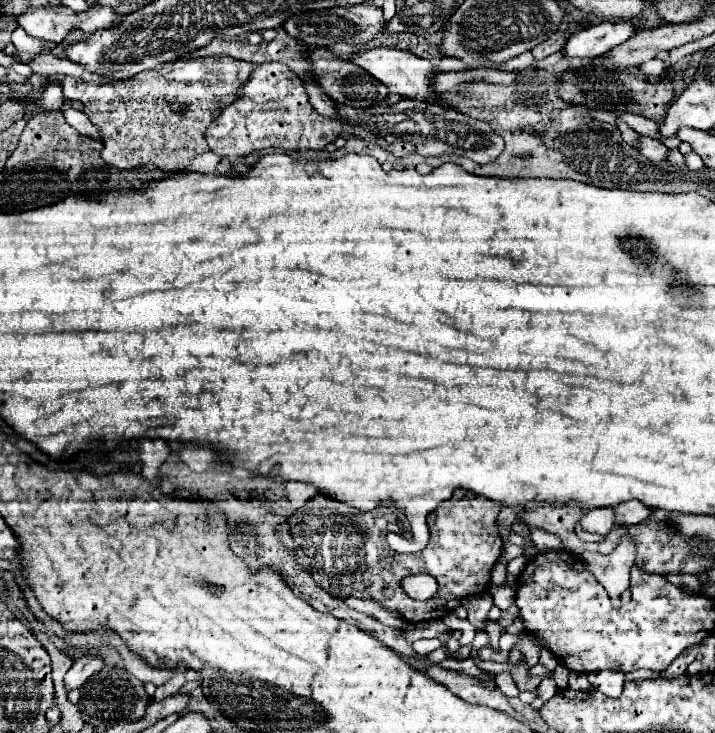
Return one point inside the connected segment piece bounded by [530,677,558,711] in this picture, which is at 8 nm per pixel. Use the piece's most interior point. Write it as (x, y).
(547, 689)

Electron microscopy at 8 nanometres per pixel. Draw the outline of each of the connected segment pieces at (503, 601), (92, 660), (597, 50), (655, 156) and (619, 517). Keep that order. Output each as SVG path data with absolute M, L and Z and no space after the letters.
M490 585L490 587L488 587L488 593L494 597L494 603L496 603L496 605L500 605L500 607L504 607L504 609L510 605L512 593L510 593L510 587L508 587L508 585L504 585L504 587L494 587L494 585Z
M82 657L78 661L74 661L72 669L64 675L64 689L72 691L72 689L80 689L90 675L94 675L96 671L100 671L104 665L104 661L100 657Z
M602 21L572 35L566 43L566 55L578 59L594 59L622 45L634 33L636 27L632 21Z
M640 137L640 141L638 141L638 151L640 151L646 159L650 159L650 161L654 161L654 163L660 163L660 161L666 159L668 147L664 147L658 139Z
M628 501L628 503L620 503L614 507L614 525L616 527L630 527L630 525L638 525L642 521L648 519L648 515L652 513L652 509L644 507L640 501Z

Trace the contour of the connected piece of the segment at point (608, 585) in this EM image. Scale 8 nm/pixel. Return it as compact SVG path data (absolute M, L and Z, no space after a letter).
M622 537L610 555L592 553L586 557L586 569L604 585L612 599L620 597L628 585L628 567L636 559L636 545L632 537Z

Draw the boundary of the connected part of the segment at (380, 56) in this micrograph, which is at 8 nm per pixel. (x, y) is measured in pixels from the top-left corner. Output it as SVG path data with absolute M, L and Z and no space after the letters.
M374 47L374 49L364 49L352 55L352 61L362 67L364 71L368 71L372 77L376 77L380 83L384 83L390 93L398 93L402 97L408 99L434 99L436 93L432 91L432 79L436 77L434 73L430 73L430 61L416 57L414 53L408 51L400 51L400 49L392 49L392 47Z

